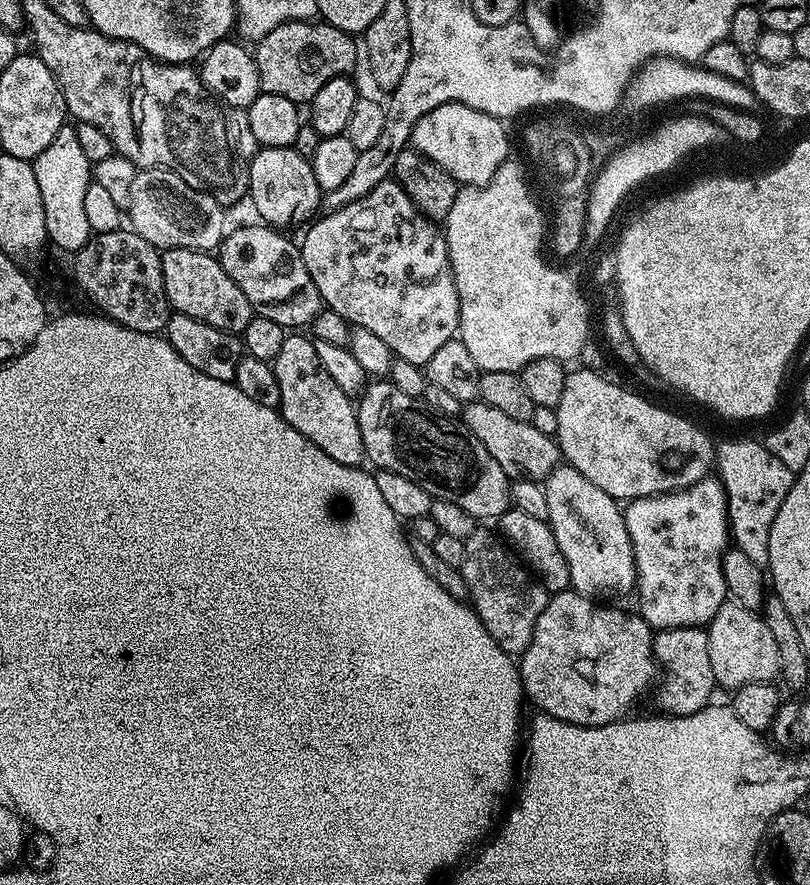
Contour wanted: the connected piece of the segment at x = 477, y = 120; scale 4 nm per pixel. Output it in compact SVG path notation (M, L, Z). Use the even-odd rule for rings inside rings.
M443 104L418 118L410 144L430 158L430 162L442 166L457 184L480 188L494 178L494 170L498 170L498 166L510 156L508 132L500 124L503 123L497 117L465 104Z

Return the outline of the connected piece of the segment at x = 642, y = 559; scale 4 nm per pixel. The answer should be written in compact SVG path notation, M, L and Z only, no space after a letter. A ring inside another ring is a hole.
M715 475L696 480L688 488L676 492L663 492L657 496L643 496L623 505L626 530L630 534L636 586L634 596L640 599L639 616L652 630L684 627L693 630L707 626L718 610L729 599L726 580L723 577L723 556L730 548L728 530L728 503L724 487Z

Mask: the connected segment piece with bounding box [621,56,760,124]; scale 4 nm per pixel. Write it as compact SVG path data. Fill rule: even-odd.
M668 56L656 57L648 61L633 73L624 95L621 98L621 107L629 108L628 120L632 124L640 123L644 112L664 104L678 100L687 101L694 97L704 97L713 103L728 105L738 110L757 111L759 109L759 95L745 83L736 83L722 75L706 71L704 67Z

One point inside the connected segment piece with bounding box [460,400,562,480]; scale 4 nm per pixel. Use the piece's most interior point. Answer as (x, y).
(522, 451)

